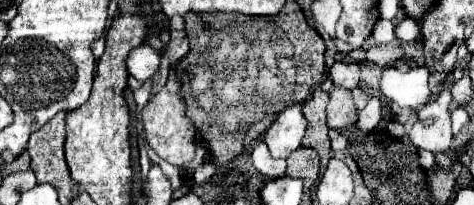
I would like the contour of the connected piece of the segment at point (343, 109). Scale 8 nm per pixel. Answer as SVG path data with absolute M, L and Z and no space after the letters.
M334 86L330 90L330 102L326 106L326 114L328 114L328 128L344 130L348 126L354 126L358 112L350 90L342 90Z

